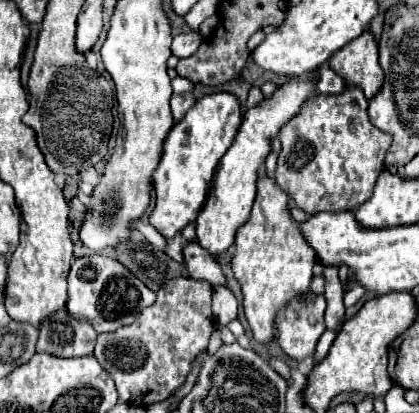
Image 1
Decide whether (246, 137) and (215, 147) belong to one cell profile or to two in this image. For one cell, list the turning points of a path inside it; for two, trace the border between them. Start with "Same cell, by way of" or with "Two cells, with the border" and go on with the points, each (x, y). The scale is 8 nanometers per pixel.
Two cells, with the border (195, 222), (199, 212), (205, 205), (212, 181), (214, 180), (216, 167), (225, 155), (225, 152), (231, 147), (243, 119)

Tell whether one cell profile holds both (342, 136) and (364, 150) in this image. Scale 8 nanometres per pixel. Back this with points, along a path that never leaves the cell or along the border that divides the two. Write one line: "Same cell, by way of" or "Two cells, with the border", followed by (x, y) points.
Same cell, by way of (353, 144)

